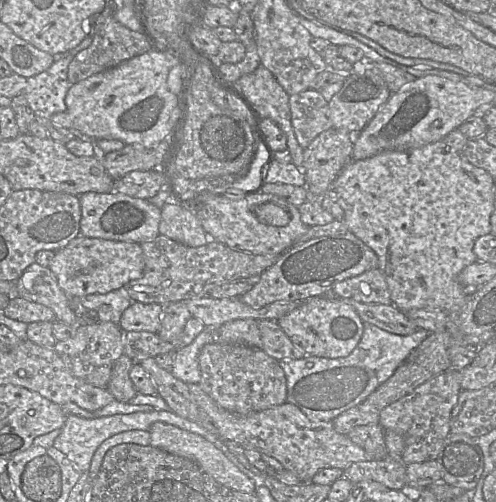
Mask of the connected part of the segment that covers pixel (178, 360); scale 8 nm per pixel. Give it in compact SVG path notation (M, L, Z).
M207 327L188 345L174 351L174 363L171 368L173 376L183 382L199 383L199 354L204 345L216 342L218 327Z

